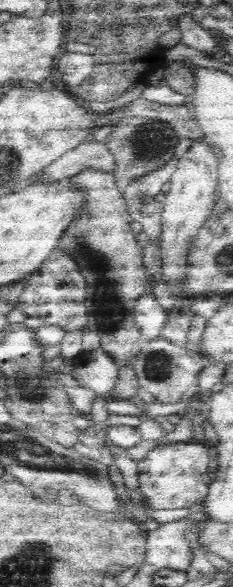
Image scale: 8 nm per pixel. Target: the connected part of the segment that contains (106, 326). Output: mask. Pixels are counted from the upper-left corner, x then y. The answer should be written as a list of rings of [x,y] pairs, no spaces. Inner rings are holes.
[[[85,170],[72,179],[86,191],[84,212],[73,227],[63,235],[59,249],[67,251],[87,280],[87,331],[96,331],[100,337],[100,349],[113,358],[117,369],[132,366],[141,351],[142,338],[133,319],[134,307],[146,290],[147,274],[143,254],[131,232],[131,216],[125,206],[125,198],[115,185],[113,174],[97,170]]]

